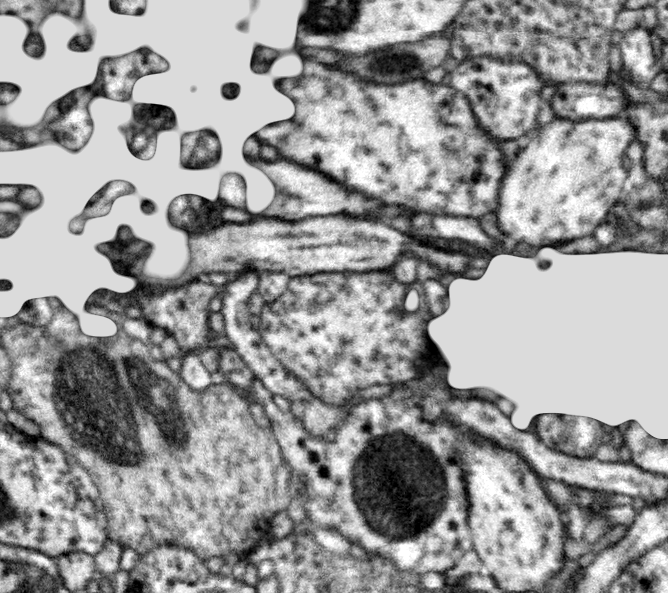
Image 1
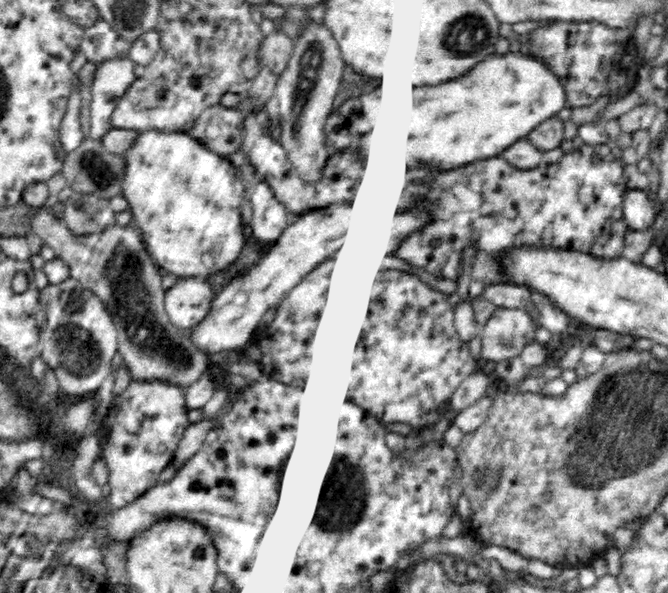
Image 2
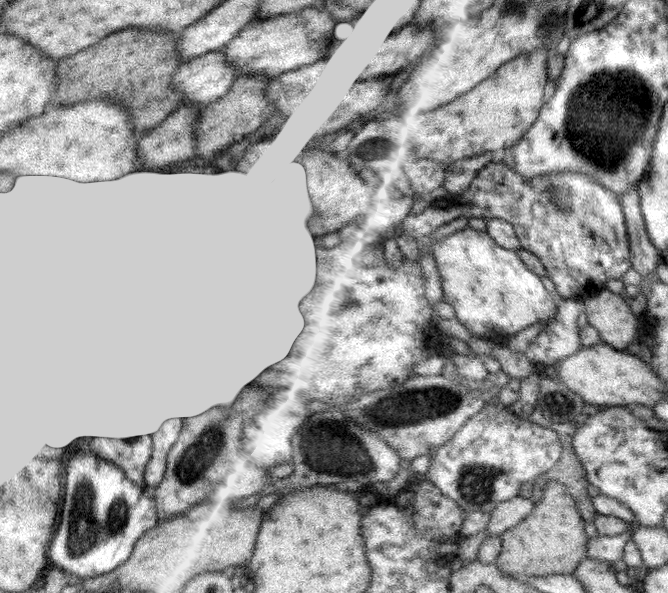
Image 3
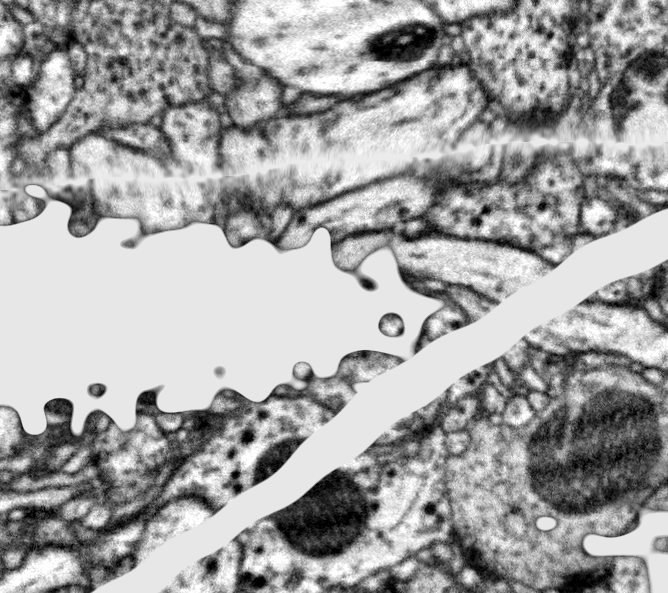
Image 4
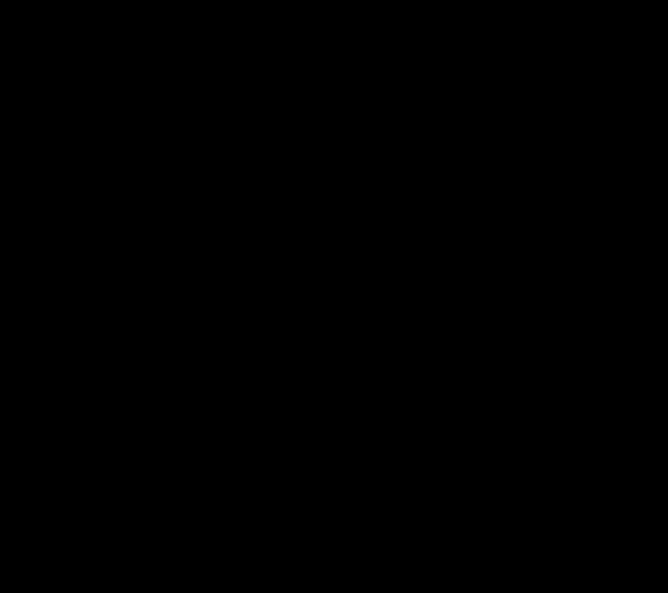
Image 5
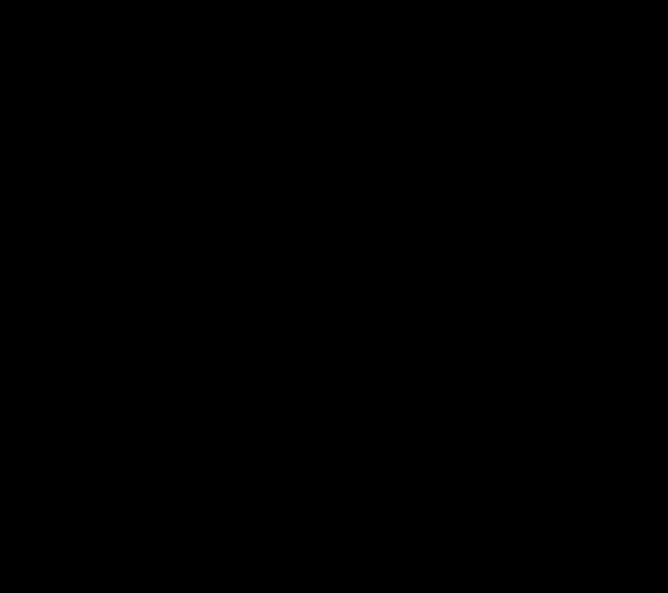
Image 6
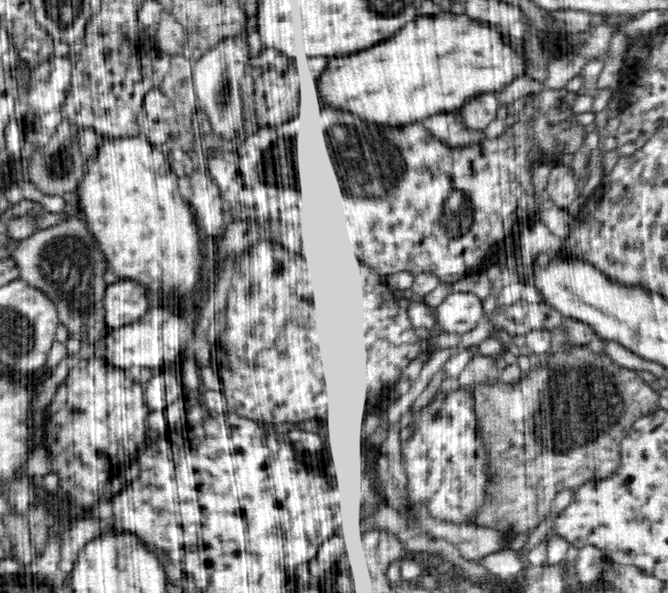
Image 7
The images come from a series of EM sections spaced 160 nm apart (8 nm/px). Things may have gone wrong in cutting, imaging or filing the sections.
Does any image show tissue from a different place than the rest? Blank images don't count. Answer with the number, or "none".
3

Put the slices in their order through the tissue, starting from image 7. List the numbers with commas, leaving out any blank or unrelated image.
7, 2, 4, 1

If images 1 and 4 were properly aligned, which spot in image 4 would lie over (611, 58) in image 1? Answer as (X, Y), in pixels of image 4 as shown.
(79, 76)

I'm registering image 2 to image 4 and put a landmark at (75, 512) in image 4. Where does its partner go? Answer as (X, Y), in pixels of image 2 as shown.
(80, 494)

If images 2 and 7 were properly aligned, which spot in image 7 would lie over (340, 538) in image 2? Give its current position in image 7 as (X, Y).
(270, 531)

